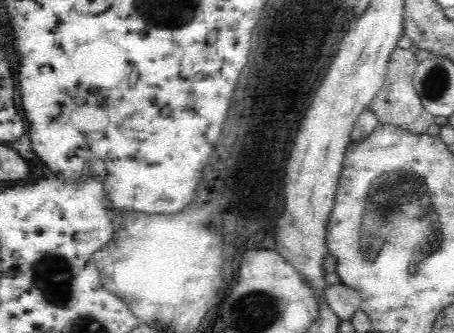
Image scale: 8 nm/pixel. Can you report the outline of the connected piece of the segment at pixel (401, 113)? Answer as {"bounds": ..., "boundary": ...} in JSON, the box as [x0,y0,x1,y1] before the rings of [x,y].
{"bounds":[366,47,435,134],"boundary":[[[400,47],[392,51],[387,65],[385,82],[366,108],[376,114],[379,123],[392,124],[412,134],[424,134],[430,125],[434,125],[435,117],[424,110],[418,92],[413,86],[413,75],[417,68],[414,51],[412,48],[404,49]]]}

